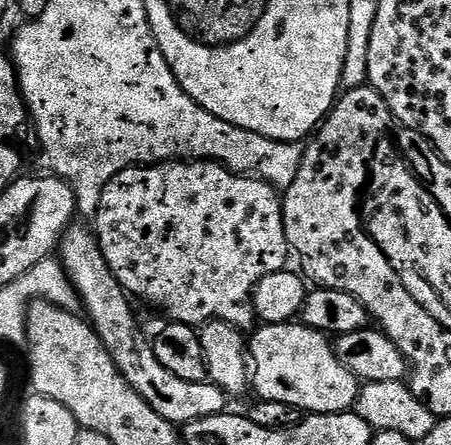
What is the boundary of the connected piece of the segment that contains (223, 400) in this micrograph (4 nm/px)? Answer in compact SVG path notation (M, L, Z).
M73 224L63 234L59 243L57 258L62 263L67 278L79 295L79 301L86 317L89 319L99 339L105 344L109 356L117 364L121 376L165 420L176 424L186 424L193 420L201 420L205 416L217 416L228 409L229 395L220 386L212 382L190 382L173 376L169 368L161 368L161 360L157 360L155 347L150 337L143 335L139 322L135 319L135 310L131 307L132 299L123 285L113 276L105 256L101 252L99 242L94 233L83 224Z

